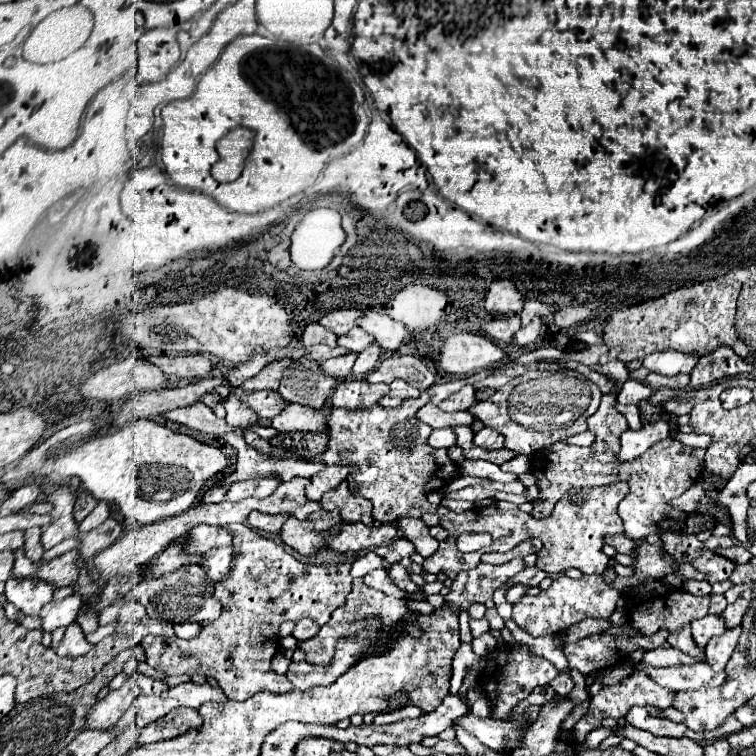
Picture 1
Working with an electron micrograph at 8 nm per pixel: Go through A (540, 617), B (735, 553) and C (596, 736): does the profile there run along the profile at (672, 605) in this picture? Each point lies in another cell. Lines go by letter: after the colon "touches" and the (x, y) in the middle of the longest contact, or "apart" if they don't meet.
A: touches (615, 589)
B: apart
C: apart

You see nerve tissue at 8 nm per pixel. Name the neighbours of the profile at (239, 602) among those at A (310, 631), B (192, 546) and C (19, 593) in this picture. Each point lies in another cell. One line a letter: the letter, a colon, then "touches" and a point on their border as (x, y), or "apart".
A: touches (310, 618)
B: touches (230, 534)
C: apart

